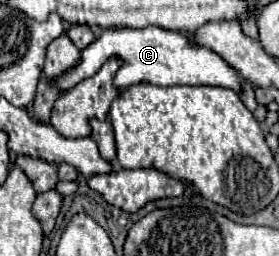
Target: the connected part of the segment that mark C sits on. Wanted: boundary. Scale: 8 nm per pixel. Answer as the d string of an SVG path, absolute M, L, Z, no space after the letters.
M145 27L145 29L103 31L103 35L97 41L93 41L89 47L81 51L79 65L63 73L59 79L55 79L55 85L61 89L61 93L65 93L81 79L95 75L101 69L101 65L111 57L119 57L125 61L125 65L115 75L115 87L119 89L139 83L153 83L153 85L219 85L239 91L243 81L235 73L235 69L231 69L217 53L213 53L207 47L197 47L195 43L189 41L187 35L167 31L161 27Z

